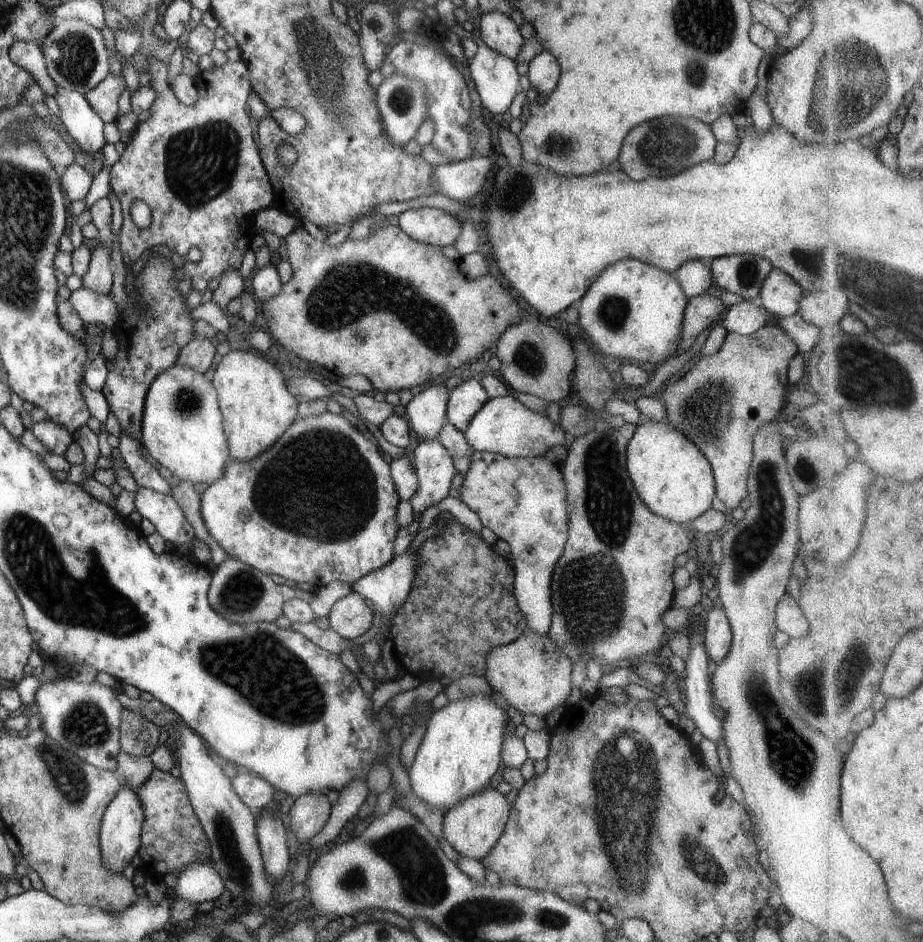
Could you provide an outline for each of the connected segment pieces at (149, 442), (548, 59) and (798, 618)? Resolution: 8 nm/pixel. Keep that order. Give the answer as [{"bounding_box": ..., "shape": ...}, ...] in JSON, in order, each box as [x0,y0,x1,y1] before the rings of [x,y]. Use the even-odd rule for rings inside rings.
[{"bounding_box":[139,365,229,484],"shape":[[[171,365],[148,386],[140,422],[139,441],[149,456],[180,481],[211,484],[229,461],[226,434],[213,385],[203,374]]]},{"bounding_box":[526,51,559,96],"shape":[[[541,51],[528,62],[526,76],[537,94],[548,96],[549,92],[557,86],[557,78],[559,78],[557,60],[549,52]]]},{"bounding_box":[774,590,808,639],"shape":[[[795,590],[783,595],[774,610],[776,630],[784,632],[790,639],[807,634],[808,622],[797,603]]]}]

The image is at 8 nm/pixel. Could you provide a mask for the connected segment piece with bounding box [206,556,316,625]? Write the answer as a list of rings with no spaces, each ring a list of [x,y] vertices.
[[[235,557],[222,560],[213,573],[206,592],[209,606],[227,622],[238,625],[247,623],[273,623],[282,614],[282,604],[296,598],[310,603],[316,593],[289,588],[280,581],[273,583],[269,575],[259,572],[256,568],[238,561]]]

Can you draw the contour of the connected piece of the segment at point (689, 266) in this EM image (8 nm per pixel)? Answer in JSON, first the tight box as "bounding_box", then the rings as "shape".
{"bounding_box":[673,259,714,298],"shape":[[[691,259],[673,272],[675,280],[687,298],[714,288],[708,264],[701,259]]]}

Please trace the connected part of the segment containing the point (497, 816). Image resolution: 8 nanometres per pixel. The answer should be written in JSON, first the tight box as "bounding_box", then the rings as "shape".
{"bounding_box":[442,786,509,860],"shape":[[[485,786],[475,794],[450,806],[442,815],[442,836],[457,852],[473,860],[480,858],[495,844],[508,819],[509,805],[505,795]]]}

